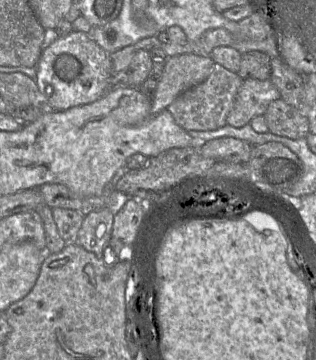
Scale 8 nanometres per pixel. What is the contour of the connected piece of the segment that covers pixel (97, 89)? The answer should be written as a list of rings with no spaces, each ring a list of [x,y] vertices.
[[[81,31],[58,37],[42,51],[36,68],[37,86],[47,97],[48,109],[54,111],[64,111],[97,101],[108,91],[112,77],[110,54],[101,48],[90,34]]]

